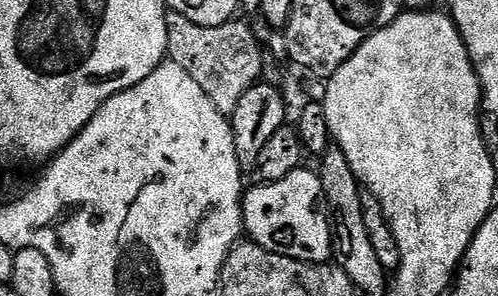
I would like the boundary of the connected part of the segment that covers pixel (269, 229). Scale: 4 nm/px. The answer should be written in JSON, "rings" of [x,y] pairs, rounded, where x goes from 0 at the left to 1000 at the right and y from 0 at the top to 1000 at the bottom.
{"rings":[[[602,561],[556,615],[506,632],[506,649],[498,645],[484,676],[494,807],[576,885],[616,885],[624,878],[622,865],[637,861],[641,807],[649,797],[649,730],[641,720],[643,598],[635,595],[616,561]]]}

